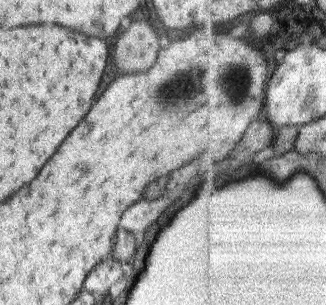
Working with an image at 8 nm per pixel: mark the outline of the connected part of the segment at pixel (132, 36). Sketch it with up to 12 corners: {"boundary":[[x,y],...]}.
{"boundary":[[132,22],[114,42],[120,70],[148,70],[158,56],[158,34]]}

